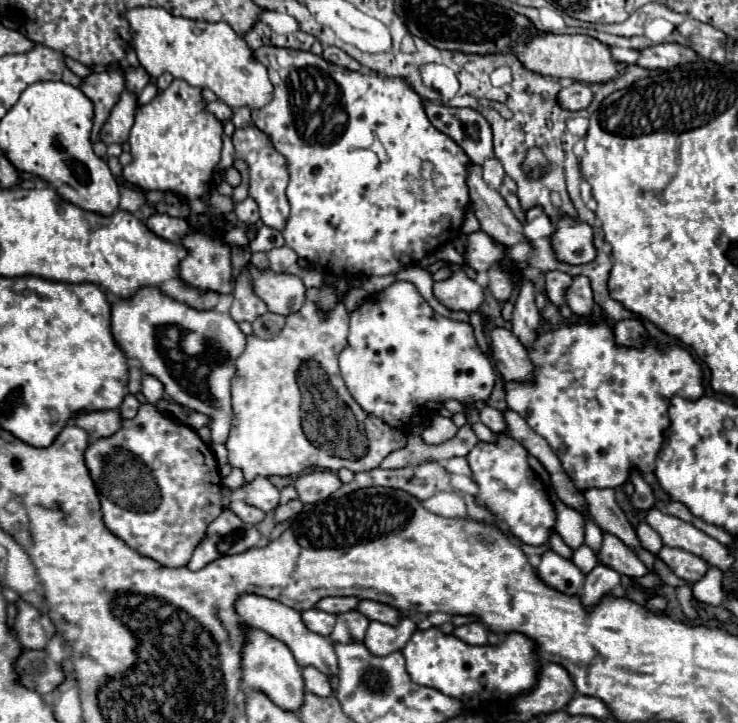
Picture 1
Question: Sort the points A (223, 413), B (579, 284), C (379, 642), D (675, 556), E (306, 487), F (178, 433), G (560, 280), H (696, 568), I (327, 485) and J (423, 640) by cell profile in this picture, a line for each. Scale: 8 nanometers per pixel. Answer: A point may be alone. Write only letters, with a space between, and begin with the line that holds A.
A
B
C
D H
E I
F
G
J

